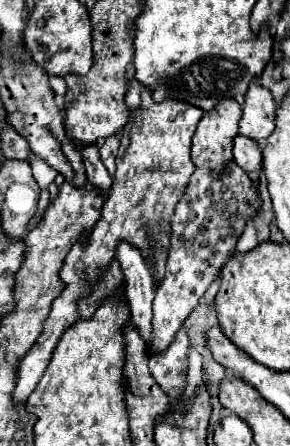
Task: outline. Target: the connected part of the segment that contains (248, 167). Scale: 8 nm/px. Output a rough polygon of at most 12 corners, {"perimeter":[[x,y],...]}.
{"perimeter":[[238,135],[234,159],[248,173],[262,171],[262,149]]}

